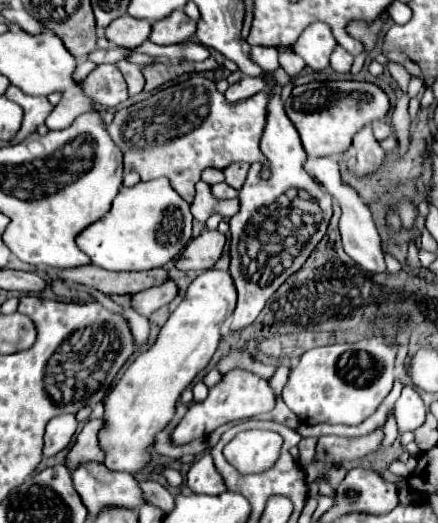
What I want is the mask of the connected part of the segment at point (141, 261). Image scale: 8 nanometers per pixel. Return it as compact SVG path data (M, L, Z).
M154 179L146 183L140 181L134 187L124 187L116 195L112 209L100 221L82 231L76 243L92 259L94 265L108 271L150 271L178 259L180 253L186 249L190 237L190 205L170 187L168 179Z

